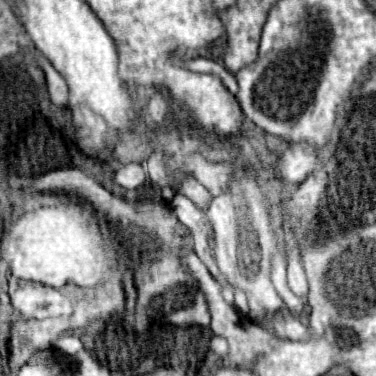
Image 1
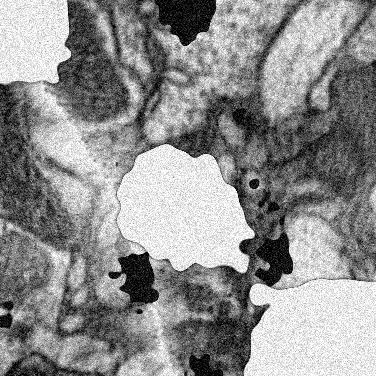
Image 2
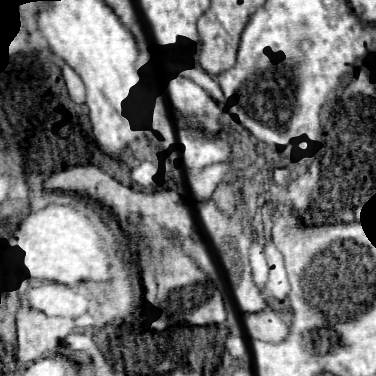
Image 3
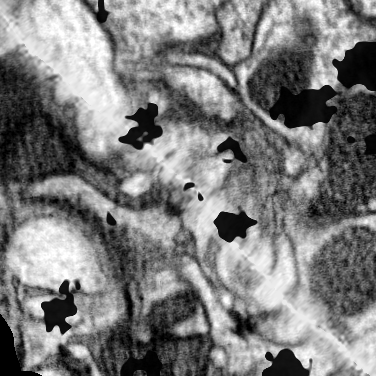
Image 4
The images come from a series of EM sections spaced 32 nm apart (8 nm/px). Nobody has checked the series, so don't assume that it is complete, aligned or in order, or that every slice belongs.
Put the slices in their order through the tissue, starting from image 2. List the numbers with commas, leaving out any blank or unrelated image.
2, 1, 4, 3

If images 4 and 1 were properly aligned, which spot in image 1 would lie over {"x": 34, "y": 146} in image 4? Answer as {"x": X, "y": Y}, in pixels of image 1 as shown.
{"x": 36, "y": 147}

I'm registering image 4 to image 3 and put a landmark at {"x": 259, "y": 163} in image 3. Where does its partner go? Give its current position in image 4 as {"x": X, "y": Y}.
{"x": 270, "y": 152}

